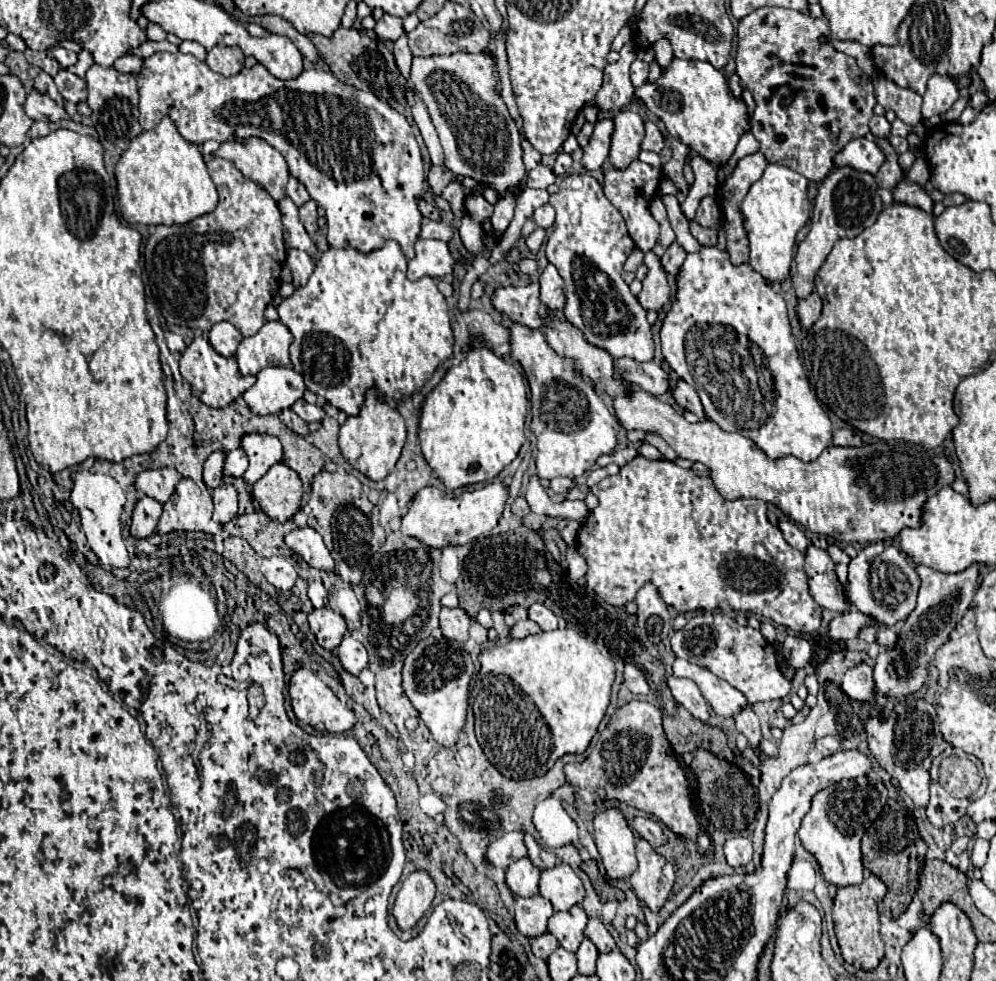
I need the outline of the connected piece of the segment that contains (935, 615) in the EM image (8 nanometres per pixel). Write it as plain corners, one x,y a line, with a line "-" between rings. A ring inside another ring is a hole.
972,564
970,568
956,574
936,572
928,566
918,566
916,572
920,576
916,610
904,620
904,626
898,632
898,644
894,644
894,648
882,650
874,660
874,696
898,700
920,690
928,680
930,660
934,658
936,650
946,644
950,632
962,620
964,612
972,608
980,564

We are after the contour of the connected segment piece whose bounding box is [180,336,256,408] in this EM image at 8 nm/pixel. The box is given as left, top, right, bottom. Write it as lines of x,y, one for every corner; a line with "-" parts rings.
196,336
192,340
192,344
182,352
182,358
180,358
180,374
192,386
194,396
198,396
210,408
224,408
224,406
228,406
234,398
242,396
256,382
254,376
240,374
238,364
236,364
236,358
220,356
210,346
210,342
204,336

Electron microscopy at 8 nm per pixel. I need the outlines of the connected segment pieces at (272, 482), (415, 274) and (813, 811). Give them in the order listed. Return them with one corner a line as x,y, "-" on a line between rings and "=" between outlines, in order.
284,462
274,464
252,488
252,498
274,522
290,520
302,504
302,482
=
418,240
418,244
414,244
414,250
416,250
416,256
414,260
408,260
408,272
406,272
410,280
418,280
422,276
442,278
452,272
454,258
446,242
=
854,778
842,780
838,784
830,784
828,788
820,790
812,798
812,808
804,816
798,836
822,872
822,878
838,888
842,886
858,886
862,884
862,852
860,852
860,838
864,836
866,828
876,820
888,800
886,786
880,780
870,784
868,778

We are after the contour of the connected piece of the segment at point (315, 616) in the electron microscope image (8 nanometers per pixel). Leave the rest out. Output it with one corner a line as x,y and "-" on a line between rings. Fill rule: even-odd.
330,606
310,612
308,624
316,636
316,642
326,650
334,650
342,642
346,630
348,630
344,618
340,614
336,614

